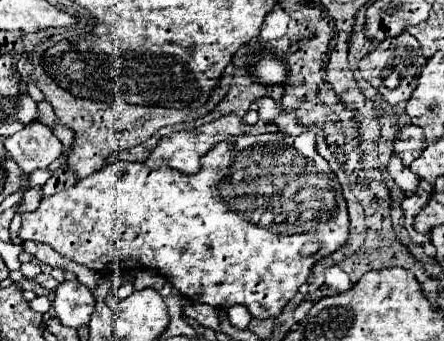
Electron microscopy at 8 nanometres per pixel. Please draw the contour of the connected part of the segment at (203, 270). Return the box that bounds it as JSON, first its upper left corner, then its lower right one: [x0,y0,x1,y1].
[21,131,349,319]

